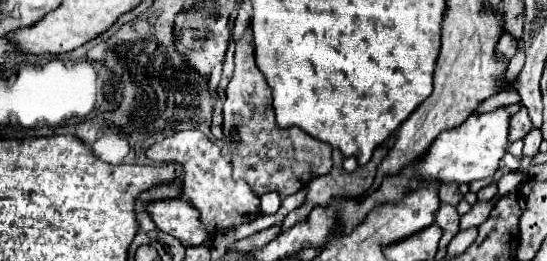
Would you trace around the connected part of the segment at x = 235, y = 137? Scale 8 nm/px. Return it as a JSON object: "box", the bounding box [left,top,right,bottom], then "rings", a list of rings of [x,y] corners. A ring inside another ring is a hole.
{"box":[224,31,332,199],"rings":[[[250,31],[236,43],[236,69],[226,89],[224,101],[224,143],[232,157],[232,179],[244,179],[256,195],[276,191],[280,199],[304,189],[314,177],[332,169],[332,147],[324,141],[316,141],[302,129],[278,129],[272,91],[266,77],[256,65],[254,49],[250,45]]]}

